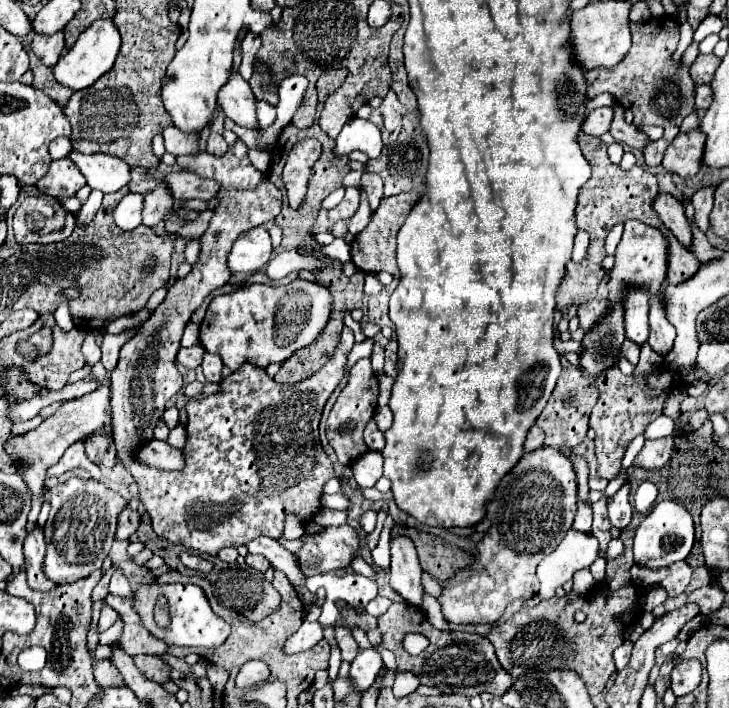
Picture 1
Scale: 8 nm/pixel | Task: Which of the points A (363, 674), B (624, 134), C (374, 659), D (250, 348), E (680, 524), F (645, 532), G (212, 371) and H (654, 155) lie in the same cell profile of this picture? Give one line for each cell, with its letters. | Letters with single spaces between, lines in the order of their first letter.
A C
B
D
E F
G
H

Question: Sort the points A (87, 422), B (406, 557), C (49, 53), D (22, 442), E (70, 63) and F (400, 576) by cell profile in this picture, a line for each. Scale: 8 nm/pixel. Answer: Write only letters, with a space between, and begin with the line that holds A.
A D
B F
C
E

